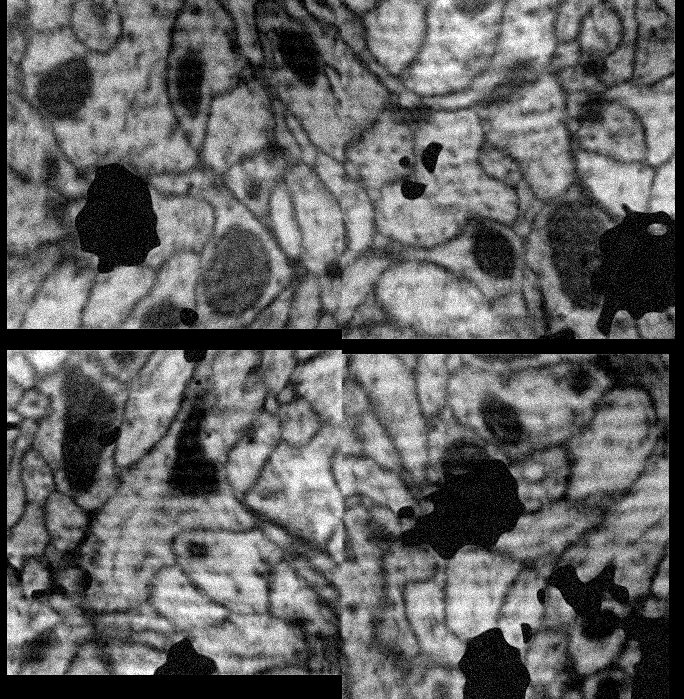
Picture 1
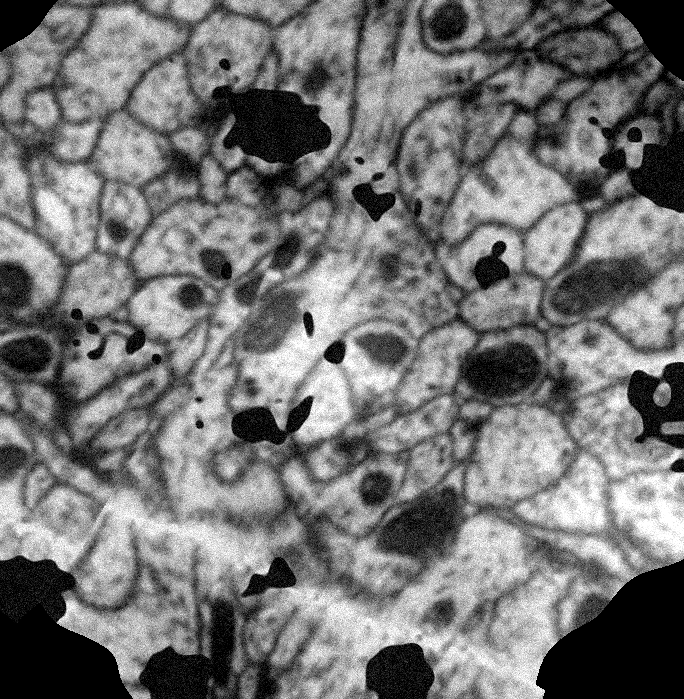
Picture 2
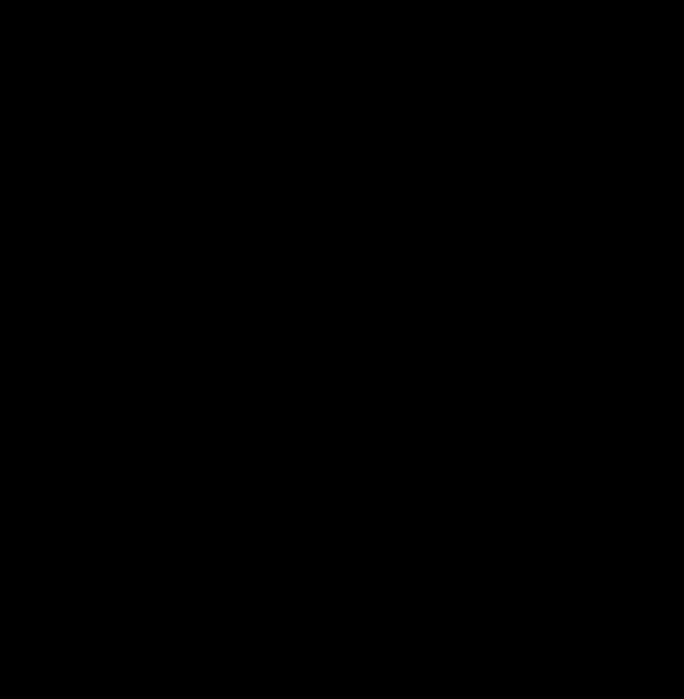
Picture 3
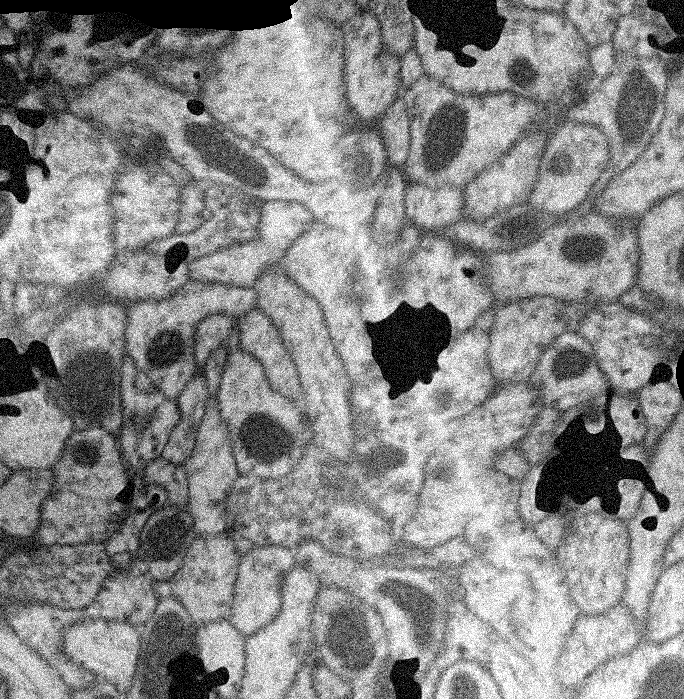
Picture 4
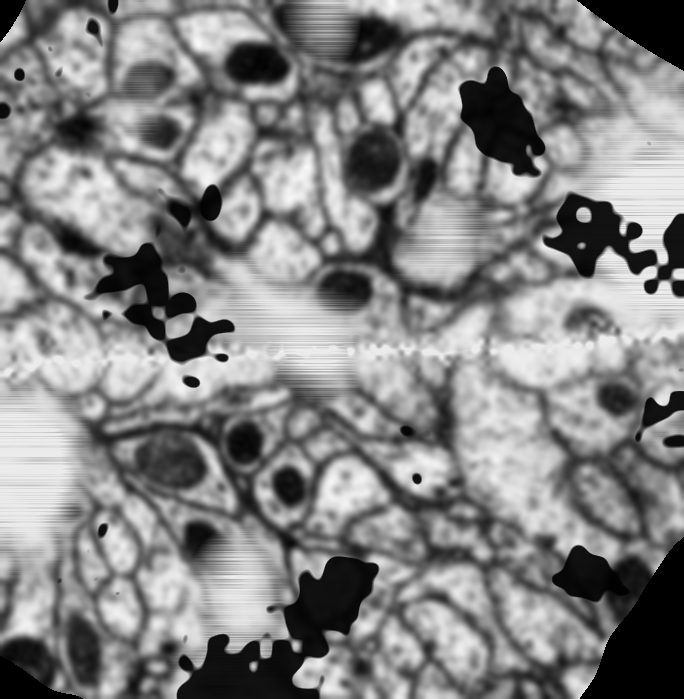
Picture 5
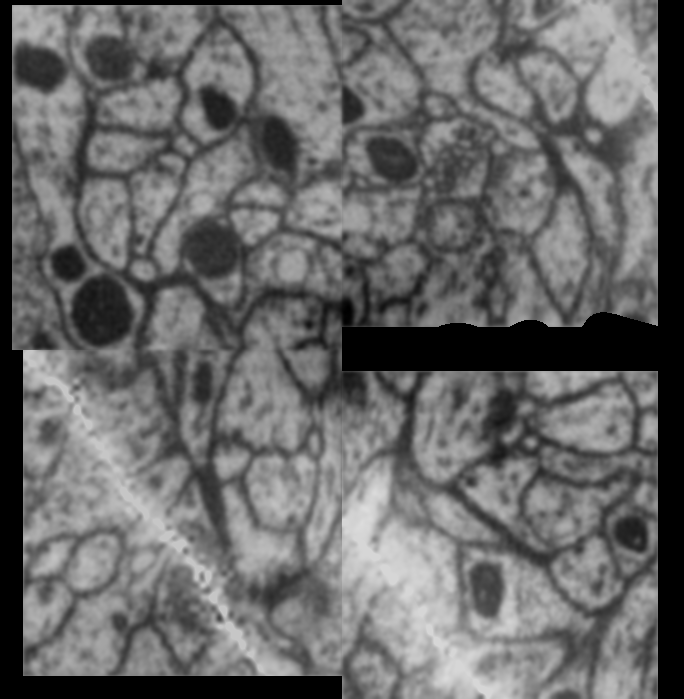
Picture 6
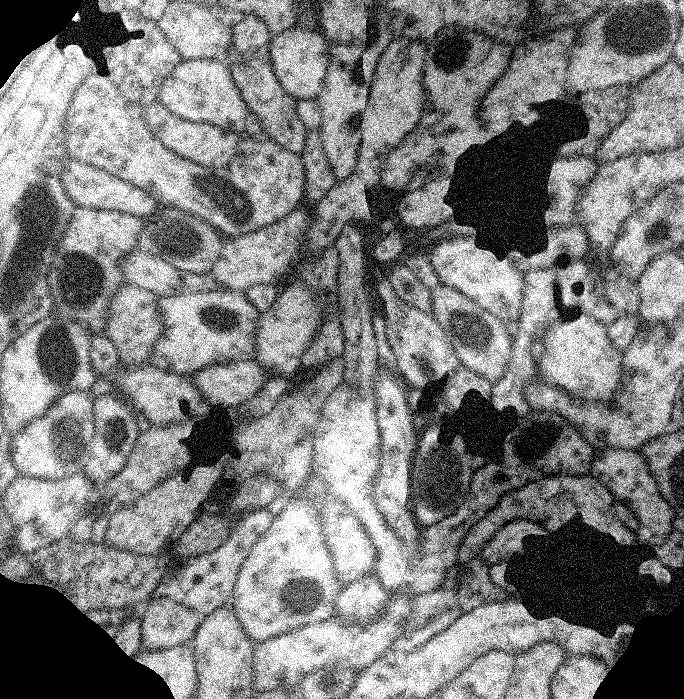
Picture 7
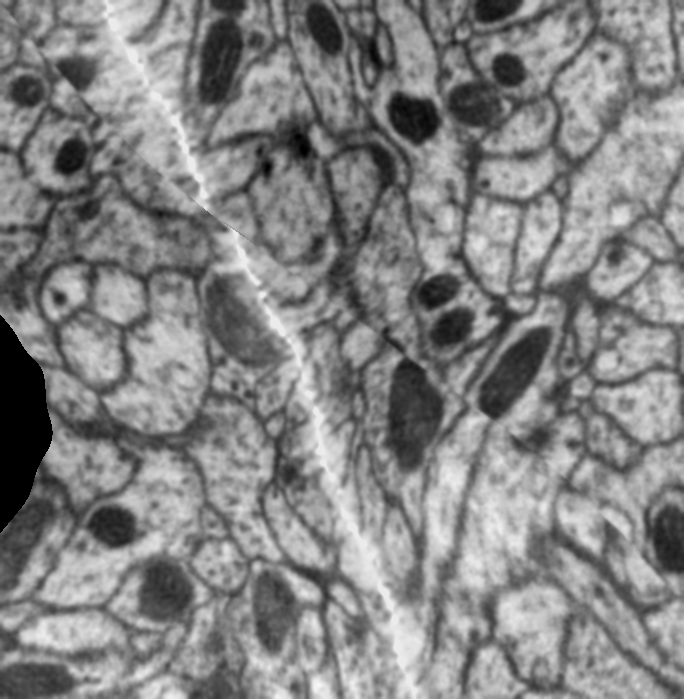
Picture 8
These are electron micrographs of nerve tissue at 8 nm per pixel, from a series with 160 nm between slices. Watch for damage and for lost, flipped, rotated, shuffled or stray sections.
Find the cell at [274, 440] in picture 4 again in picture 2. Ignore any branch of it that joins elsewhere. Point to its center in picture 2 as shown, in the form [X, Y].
[374, 353]

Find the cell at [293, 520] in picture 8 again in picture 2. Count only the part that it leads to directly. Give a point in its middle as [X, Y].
[550, 244]

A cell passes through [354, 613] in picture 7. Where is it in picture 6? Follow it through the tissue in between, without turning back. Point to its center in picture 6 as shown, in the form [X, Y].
[230, 462]

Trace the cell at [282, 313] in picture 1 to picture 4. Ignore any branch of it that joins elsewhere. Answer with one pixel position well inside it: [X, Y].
[180, 444]

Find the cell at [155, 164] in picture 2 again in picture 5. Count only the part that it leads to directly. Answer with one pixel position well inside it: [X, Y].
[464, 166]

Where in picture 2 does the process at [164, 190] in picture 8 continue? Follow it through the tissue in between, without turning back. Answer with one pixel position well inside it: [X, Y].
[338, 665]

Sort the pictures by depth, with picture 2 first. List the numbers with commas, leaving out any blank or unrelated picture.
2, 4, 1, 8, 6, 5, 7

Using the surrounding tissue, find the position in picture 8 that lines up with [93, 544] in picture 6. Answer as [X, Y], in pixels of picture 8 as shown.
[115, 272]

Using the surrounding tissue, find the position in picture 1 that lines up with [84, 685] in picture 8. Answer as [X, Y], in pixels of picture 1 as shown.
[423, 330]

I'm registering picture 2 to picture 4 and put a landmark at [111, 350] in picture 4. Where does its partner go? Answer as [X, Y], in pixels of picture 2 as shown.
[390, 535]

